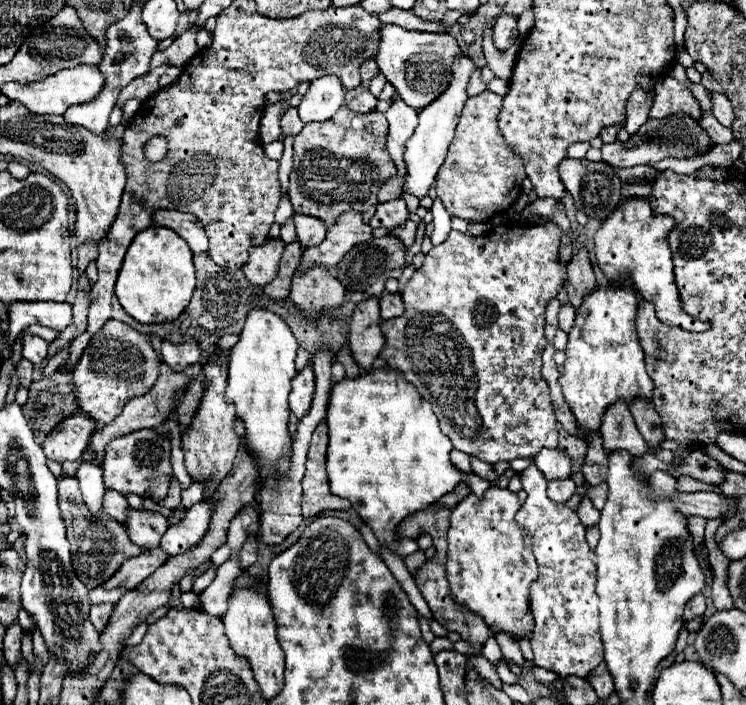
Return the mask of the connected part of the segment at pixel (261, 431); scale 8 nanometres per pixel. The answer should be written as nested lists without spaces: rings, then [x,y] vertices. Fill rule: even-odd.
[[[255,306],[245,318],[245,326],[239,334],[239,342],[231,348],[229,360],[229,384],[227,402],[233,402],[237,416],[245,422],[247,448],[257,456],[261,464],[261,478],[269,478],[289,468],[289,406],[287,396],[291,392],[291,376],[295,374],[297,340],[289,324],[275,312]]]

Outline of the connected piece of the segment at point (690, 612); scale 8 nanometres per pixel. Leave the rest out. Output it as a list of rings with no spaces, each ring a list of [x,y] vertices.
[[[703,594],[693,596],[693,598],[691,598],[691,604],[687,604],[685,614],[683,614],[685,622],[689,622],[689,620],[693,620],[693,618],[701,618],[703,614],[705,614],[705,598],[703,598]]]

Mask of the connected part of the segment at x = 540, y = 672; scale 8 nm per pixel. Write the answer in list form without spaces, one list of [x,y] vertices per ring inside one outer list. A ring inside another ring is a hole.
[[[531,666],[531,672],[533,672],[535,680],[539,680],[539,682],[557,682],[559,680],[559,676],[555,672],[549,672],[549,670],[539,668],[539,666]]]

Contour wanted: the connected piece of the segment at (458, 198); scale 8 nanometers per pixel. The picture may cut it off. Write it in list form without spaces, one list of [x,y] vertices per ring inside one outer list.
[[[493,92],[469,98],[463,108],[449,154],[437,174],[437,196],[451,216],[467,222],[483,222],[495,212],[507,210],[521,194],[521,182],[525,178],[523,162],[519,162],[519,156],[513,156],[499,132],[497,116],[501,108],[503,98]]]

